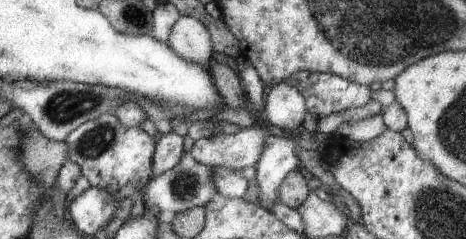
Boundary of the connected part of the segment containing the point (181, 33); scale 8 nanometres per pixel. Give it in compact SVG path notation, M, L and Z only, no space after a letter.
M179 16L169 30L167 45L176 51L181 58L189 62L199 62L207 67L211 61L211 38L205 26L199 20L189 16Z

